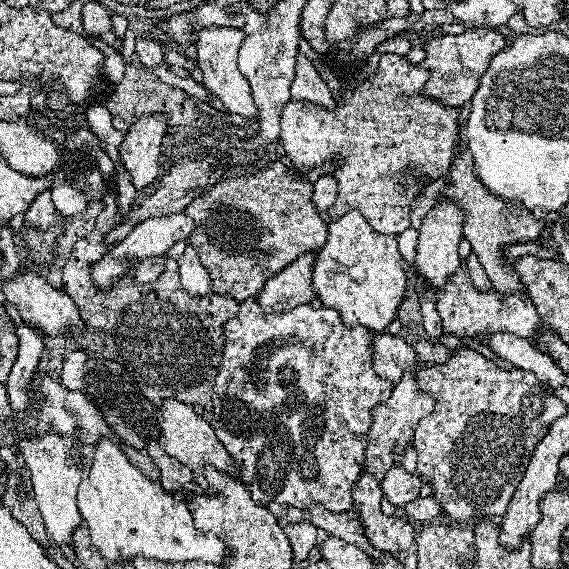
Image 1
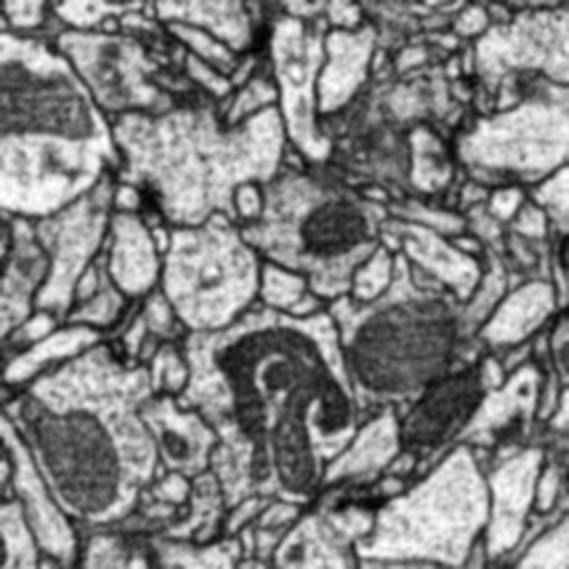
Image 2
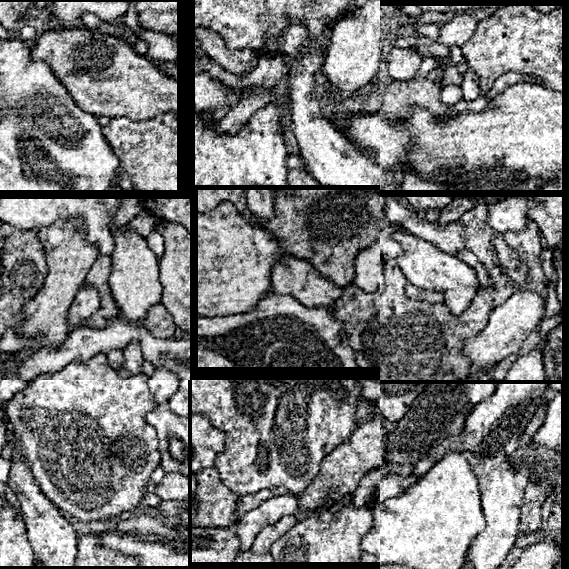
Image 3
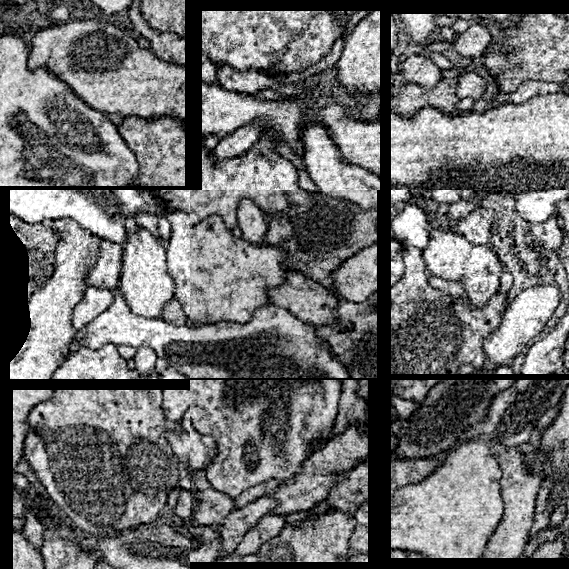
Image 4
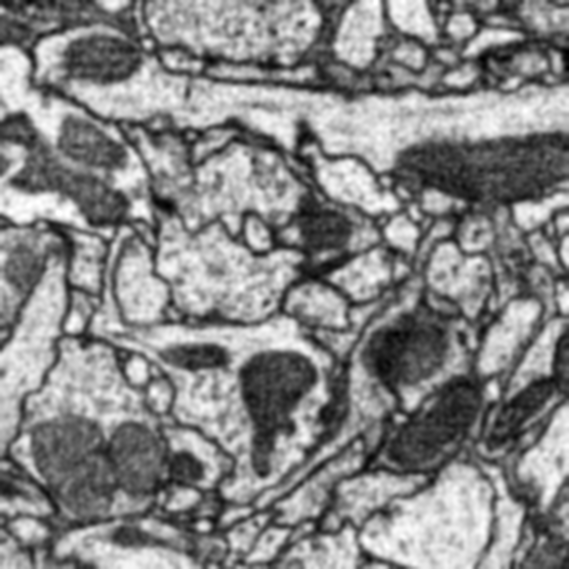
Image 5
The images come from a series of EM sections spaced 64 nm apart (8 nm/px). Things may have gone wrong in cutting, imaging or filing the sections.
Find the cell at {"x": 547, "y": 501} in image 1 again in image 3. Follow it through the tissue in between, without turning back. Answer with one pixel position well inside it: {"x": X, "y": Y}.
{"x": 15, "y": 560}

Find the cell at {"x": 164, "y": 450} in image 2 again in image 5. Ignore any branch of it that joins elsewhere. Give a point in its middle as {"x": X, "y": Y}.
{"x": 194, "y": 461}

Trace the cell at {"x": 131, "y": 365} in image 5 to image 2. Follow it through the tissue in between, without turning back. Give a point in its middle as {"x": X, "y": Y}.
{"x": 133, "y": 339}

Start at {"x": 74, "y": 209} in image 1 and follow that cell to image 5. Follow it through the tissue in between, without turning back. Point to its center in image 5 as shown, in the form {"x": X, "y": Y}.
{"x": 531, "y": 215}

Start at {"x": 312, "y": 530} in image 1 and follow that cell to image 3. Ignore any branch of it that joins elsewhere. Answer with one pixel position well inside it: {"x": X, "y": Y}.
{"x": 272, "y": 534}

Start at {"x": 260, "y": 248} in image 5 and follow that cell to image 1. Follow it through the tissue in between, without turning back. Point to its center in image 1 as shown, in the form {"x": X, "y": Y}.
{"x": 324, "y": 190}

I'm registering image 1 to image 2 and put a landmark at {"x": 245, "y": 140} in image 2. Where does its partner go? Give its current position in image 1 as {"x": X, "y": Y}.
{"x": 323, "y": 140}

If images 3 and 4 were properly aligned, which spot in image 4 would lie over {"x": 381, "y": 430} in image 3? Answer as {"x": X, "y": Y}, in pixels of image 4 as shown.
{"x": 400, "y": 415}

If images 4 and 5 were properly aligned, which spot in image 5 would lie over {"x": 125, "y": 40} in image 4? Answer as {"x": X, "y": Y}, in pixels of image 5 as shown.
{"x": 130, "y": 44}

